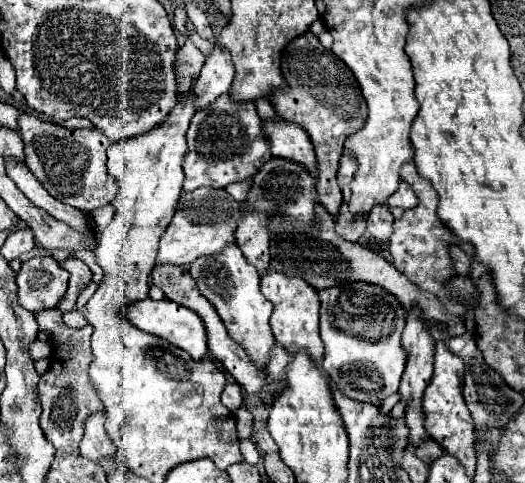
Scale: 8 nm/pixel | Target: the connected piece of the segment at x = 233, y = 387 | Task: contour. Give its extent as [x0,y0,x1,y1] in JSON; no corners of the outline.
[221,383,243,411]

